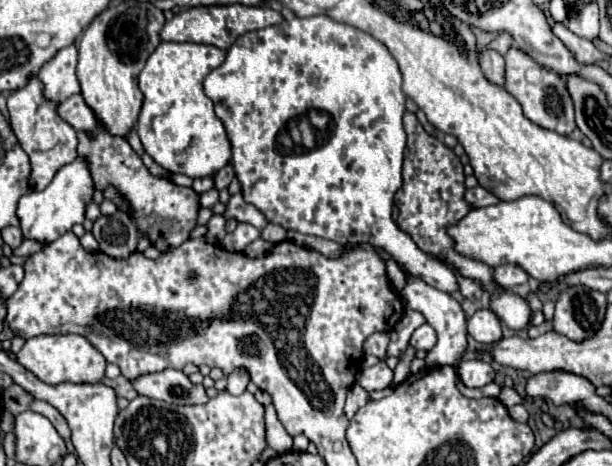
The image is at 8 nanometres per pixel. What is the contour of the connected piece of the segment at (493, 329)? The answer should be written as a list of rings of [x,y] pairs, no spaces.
[[[466,322],[468,334],[480,344],[494,344],[502,338],[500,322]]]

